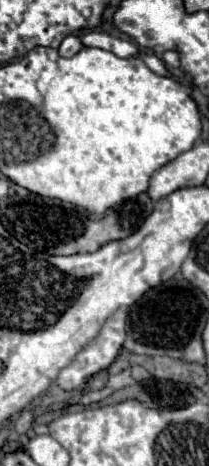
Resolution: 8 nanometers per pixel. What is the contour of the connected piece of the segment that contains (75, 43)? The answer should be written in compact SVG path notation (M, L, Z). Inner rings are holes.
M71 34L71 36L67 36L67 38L61 42L59 54L61 54L61 56L73 56L73 54L77 54L81 48L83 48L83 42L79 40L79 36Z

